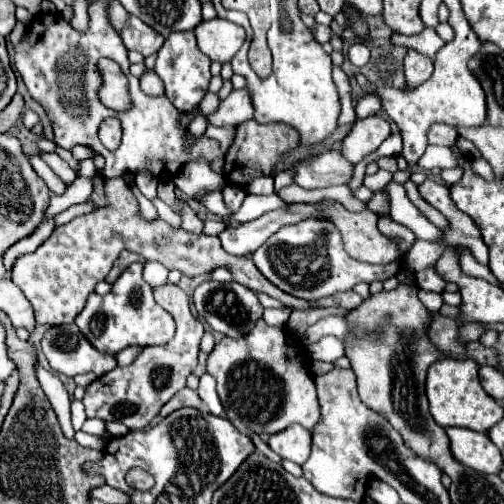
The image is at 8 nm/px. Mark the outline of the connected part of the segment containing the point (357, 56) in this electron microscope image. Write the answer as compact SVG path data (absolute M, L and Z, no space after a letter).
M363 42L355 43L348 50L348 58L355 65L364 65L369 61L370 49Z

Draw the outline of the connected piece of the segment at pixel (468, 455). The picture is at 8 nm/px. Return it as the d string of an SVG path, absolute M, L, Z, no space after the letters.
M446 428L452 454L458 462L484 474L498 474L502 468L500 450L482 432L468 428Z

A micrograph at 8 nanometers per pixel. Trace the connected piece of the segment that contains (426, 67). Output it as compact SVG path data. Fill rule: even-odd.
M410 50L404 58L404 76L406 76L406 86L416 88L420 82L426 82L430 74L434 72L434 62L428 56L422 56L414 50Z

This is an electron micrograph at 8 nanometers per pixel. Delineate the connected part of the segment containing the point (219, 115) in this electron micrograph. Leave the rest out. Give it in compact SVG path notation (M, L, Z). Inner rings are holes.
M232 90L228 98L224 98L214 114L208 116L208 124L212 126L238 126L254 116L254 108L248 96L248 90Z

